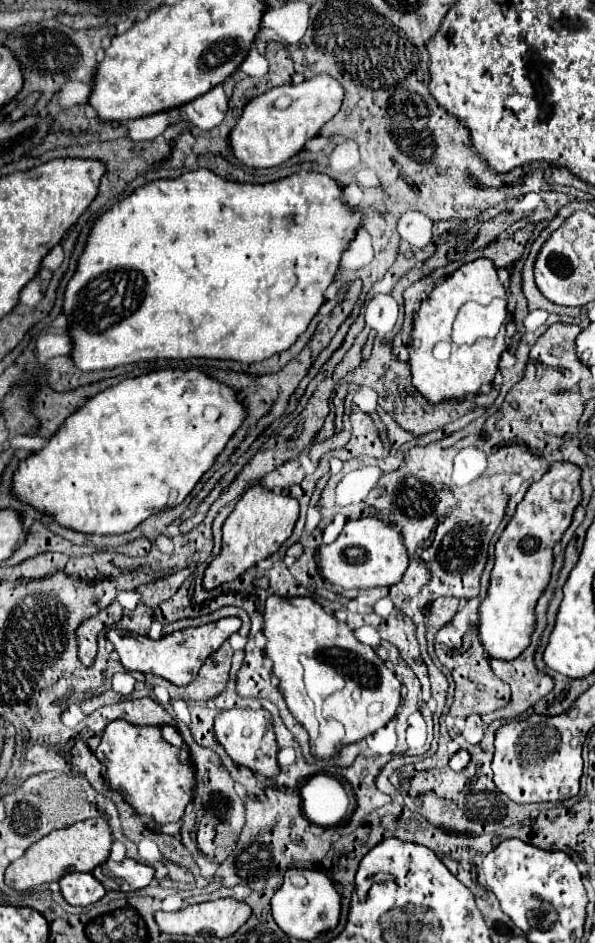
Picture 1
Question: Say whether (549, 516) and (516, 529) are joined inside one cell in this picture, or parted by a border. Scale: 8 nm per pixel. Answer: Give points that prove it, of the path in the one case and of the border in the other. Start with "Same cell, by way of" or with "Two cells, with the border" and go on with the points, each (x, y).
Same cell, by way of (527, 523)

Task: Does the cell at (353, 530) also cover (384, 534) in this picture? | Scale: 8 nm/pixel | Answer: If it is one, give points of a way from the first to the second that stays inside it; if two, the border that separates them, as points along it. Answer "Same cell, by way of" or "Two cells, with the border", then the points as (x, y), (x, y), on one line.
Same cell, by way of (368, 539)

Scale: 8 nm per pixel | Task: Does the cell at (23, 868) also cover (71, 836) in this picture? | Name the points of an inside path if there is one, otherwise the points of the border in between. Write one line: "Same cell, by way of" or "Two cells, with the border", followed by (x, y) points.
Same cell, by way of (49, 859)

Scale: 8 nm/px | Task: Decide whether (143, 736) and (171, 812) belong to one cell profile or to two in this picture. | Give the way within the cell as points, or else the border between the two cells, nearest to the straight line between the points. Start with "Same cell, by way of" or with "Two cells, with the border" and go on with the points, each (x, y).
Same cell, by way of (154, 772), (171, 784)

